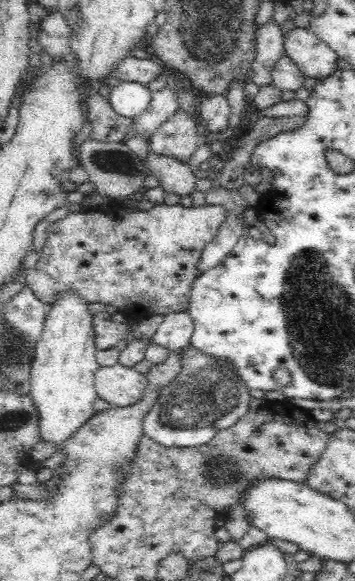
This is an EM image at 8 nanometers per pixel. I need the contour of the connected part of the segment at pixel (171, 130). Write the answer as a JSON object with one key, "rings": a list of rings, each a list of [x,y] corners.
{"rings":[[[178,106],[149,139],[151,152],[186,163],[197,150],[197,125],[190,113]]]}

